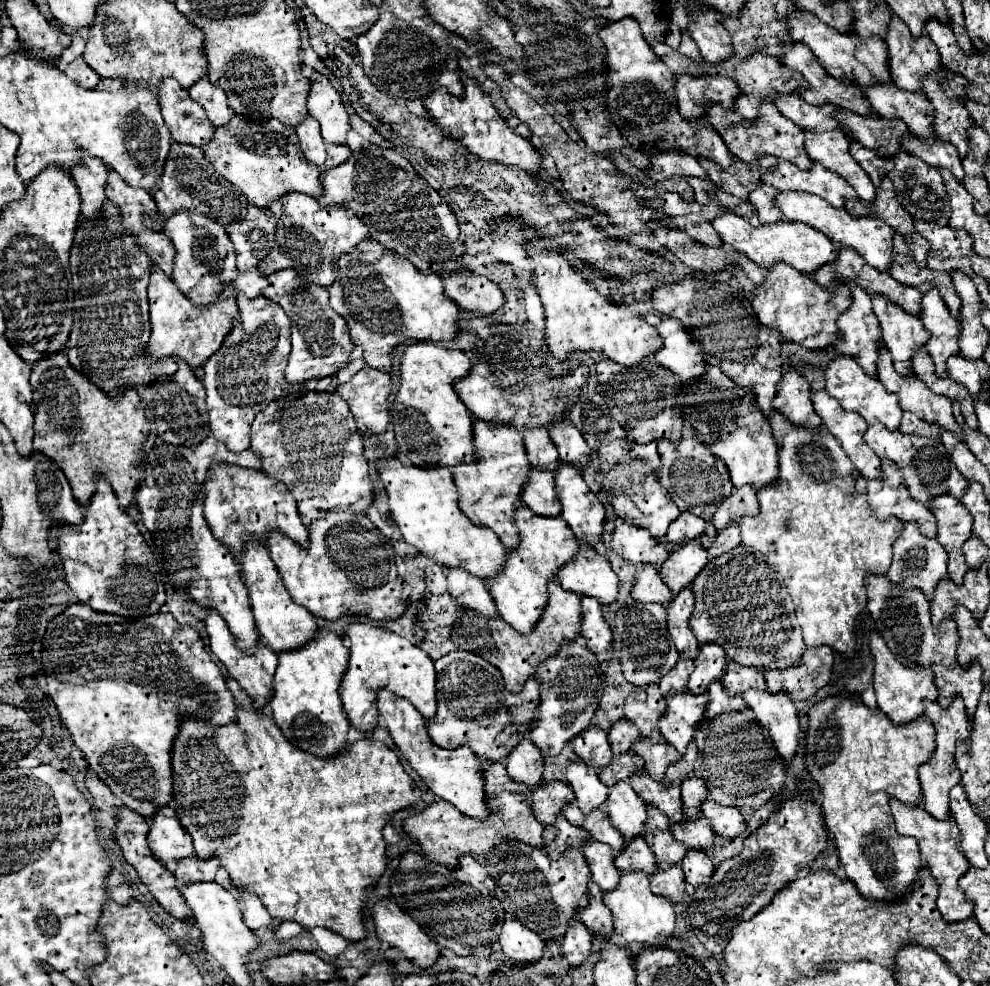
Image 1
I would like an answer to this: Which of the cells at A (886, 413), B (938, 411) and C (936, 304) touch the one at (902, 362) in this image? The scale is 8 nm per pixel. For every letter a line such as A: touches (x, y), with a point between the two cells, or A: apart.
A: apart
B: touches (892, 362)
C: touches (925, 329)

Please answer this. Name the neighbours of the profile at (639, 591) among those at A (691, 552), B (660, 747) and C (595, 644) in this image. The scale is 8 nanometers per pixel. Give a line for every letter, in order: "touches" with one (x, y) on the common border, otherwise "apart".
A: touches (663, 582)
B: apart
C: apart

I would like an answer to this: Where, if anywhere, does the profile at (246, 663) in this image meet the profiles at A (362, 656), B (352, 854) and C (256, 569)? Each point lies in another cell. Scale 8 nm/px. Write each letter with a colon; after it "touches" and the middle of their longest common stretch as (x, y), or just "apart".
A: apart
B: touches (257, 707)
C: touches (267, 646)

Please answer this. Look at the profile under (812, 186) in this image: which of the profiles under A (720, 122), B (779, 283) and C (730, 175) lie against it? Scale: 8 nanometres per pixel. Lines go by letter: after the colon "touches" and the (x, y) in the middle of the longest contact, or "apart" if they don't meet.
A: touches (794, 163)
B: apart
C: touches (767, 169)

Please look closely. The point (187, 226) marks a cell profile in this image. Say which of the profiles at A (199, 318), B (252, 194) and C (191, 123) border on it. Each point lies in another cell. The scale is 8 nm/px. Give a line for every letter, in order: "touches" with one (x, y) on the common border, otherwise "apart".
A: touches (188, 297)
B: apart
C: apart

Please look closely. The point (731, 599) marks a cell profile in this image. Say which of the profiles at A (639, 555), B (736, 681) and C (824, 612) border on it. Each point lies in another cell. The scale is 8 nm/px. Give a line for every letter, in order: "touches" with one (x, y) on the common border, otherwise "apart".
A: apart
B: touches (743, 666)
C: touches (785, 587)

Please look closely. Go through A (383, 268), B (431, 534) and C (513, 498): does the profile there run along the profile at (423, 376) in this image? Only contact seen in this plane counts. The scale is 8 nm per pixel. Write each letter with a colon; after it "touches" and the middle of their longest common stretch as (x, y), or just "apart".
A: touches (422, 340)
B: touches (424, 465)
C: touches (472, 446)

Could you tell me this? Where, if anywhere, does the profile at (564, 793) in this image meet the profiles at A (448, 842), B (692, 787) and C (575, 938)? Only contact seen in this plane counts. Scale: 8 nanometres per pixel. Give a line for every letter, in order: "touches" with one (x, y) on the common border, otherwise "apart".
A: touches (532, 811)
B: apart
C: apart

